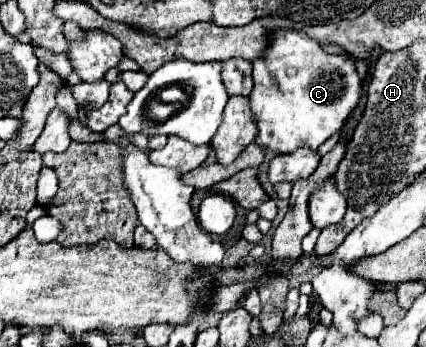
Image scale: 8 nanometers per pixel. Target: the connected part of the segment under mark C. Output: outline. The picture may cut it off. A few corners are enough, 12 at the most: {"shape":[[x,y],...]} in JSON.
{"shape":[[280,29],[254,61],[256,143],[316,151],[358,107],[352,57]]}

